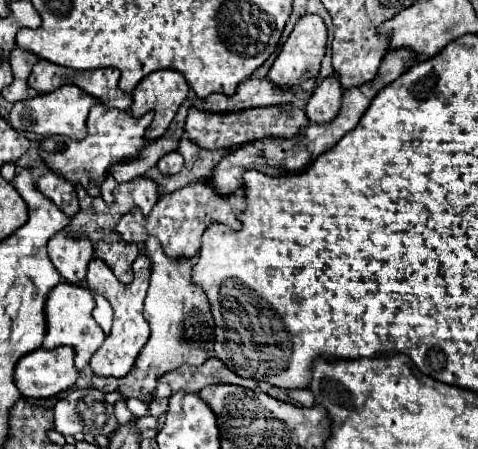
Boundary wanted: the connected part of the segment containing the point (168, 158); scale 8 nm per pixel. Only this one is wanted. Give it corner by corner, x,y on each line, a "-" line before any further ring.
169,152
159,160
157,168
161,174
177,174
183,168
183,156
179,152

